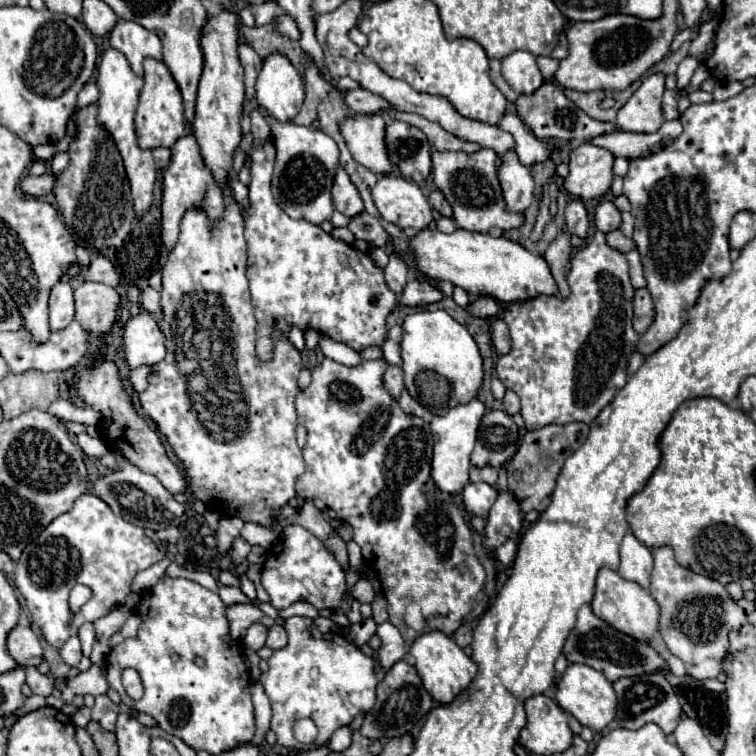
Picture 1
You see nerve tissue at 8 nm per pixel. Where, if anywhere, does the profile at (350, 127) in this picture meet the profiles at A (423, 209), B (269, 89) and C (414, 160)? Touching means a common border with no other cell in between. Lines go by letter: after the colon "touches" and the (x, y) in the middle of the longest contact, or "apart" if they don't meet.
A: touches (386, 174)
B: apart
C: touches (387, 147)

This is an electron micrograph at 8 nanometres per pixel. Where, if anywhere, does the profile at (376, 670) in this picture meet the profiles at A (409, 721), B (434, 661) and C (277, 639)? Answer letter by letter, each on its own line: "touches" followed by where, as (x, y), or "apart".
A: touches (376, 693)
B: apart
C: touches (287, 639)

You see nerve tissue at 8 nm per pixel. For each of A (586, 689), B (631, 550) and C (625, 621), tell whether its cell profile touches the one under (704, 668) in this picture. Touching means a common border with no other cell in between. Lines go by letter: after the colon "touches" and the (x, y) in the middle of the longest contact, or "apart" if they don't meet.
A: apart
B: touches (652, 568)
C: touches (659, 609)

